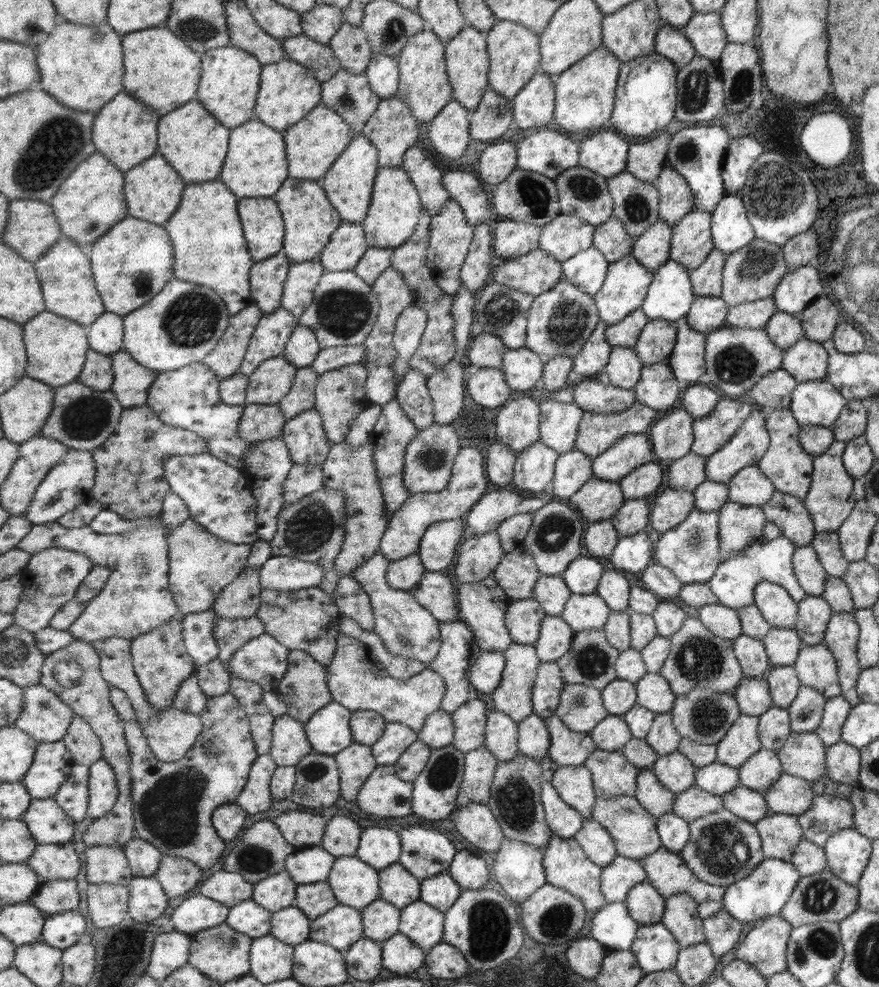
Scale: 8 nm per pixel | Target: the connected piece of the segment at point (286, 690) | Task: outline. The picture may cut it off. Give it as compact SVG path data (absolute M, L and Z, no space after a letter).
M292 650L289 655L289 668L277 688L277 693L288 703L288 715L306 723L318 711L334 700L328 687L328 667L317 662L313 655L304 650Z

